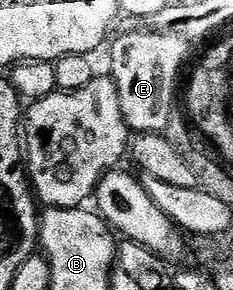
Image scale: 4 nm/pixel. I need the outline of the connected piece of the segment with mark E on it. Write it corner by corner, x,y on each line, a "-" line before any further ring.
133,31
123,34
111,47
111,75
119,90
117,100
122,116
130,130
135,133
163,133
175,115
175,90
179,87
179,71
182,69
193,45
186,36
159,31

